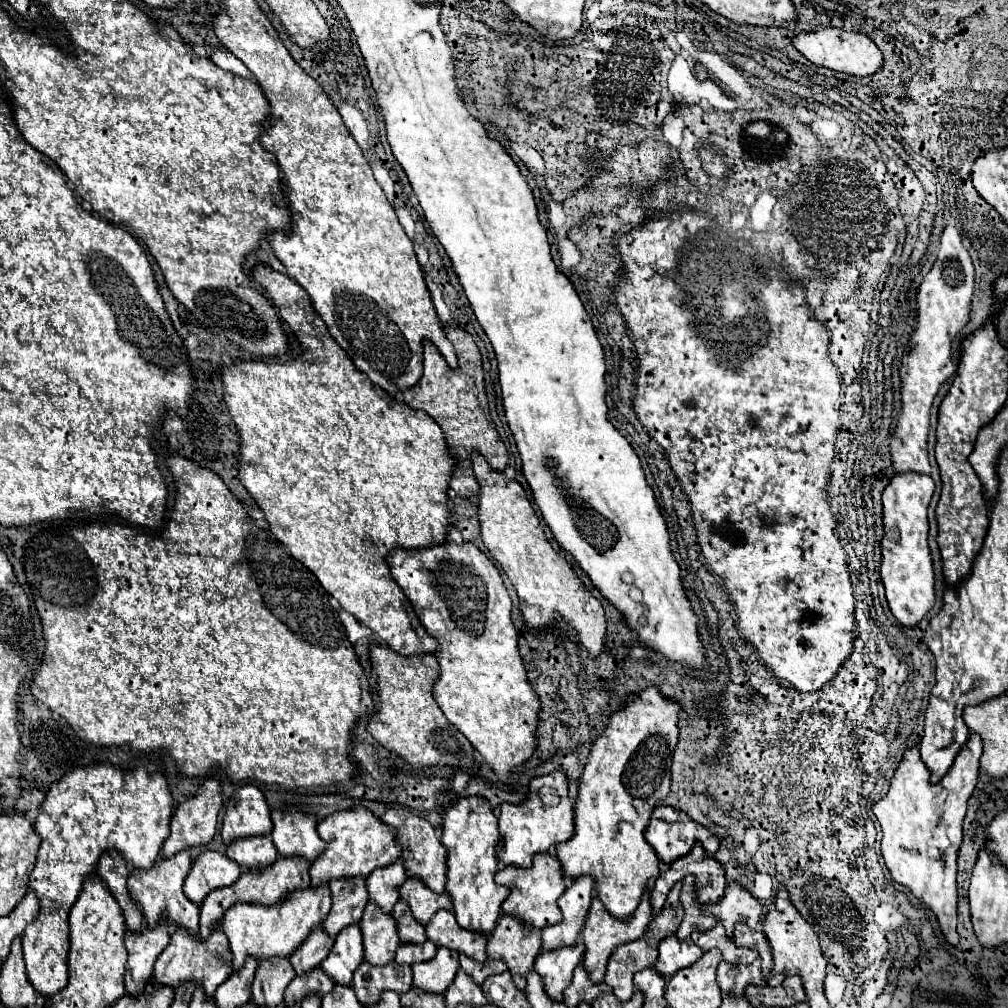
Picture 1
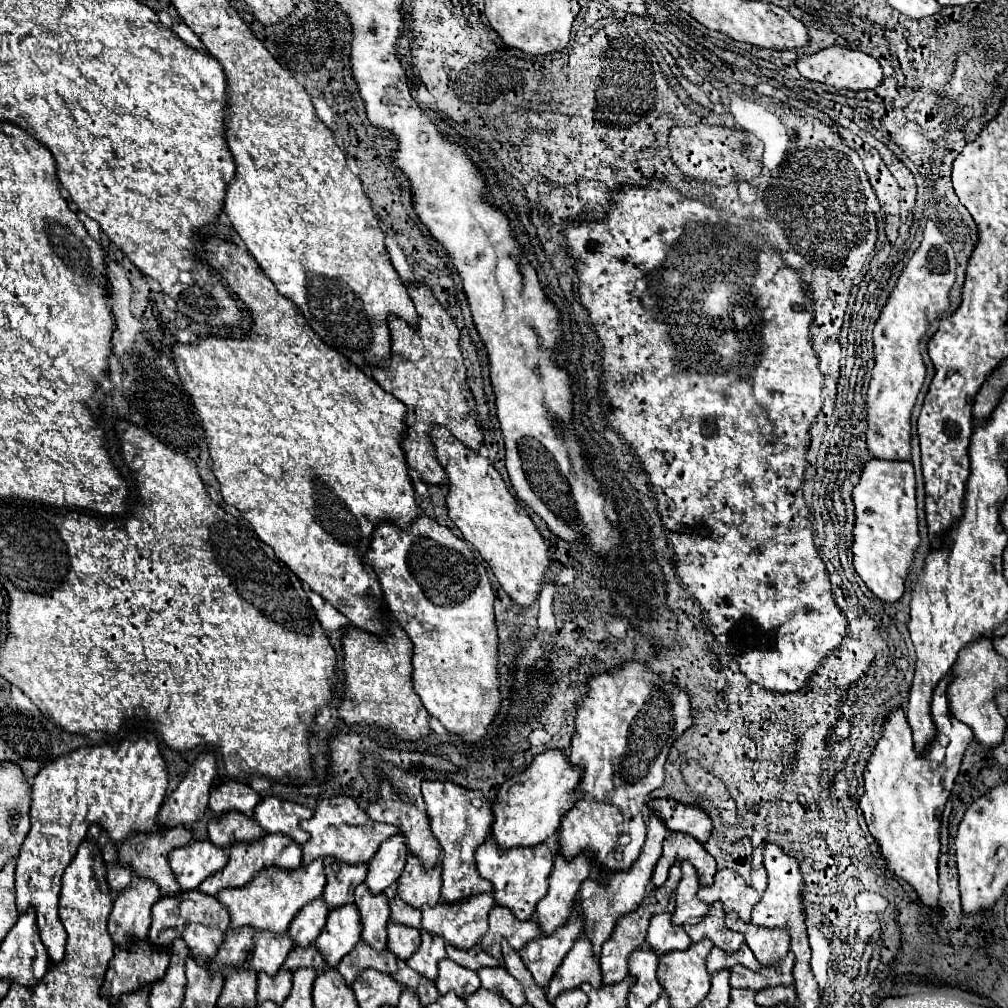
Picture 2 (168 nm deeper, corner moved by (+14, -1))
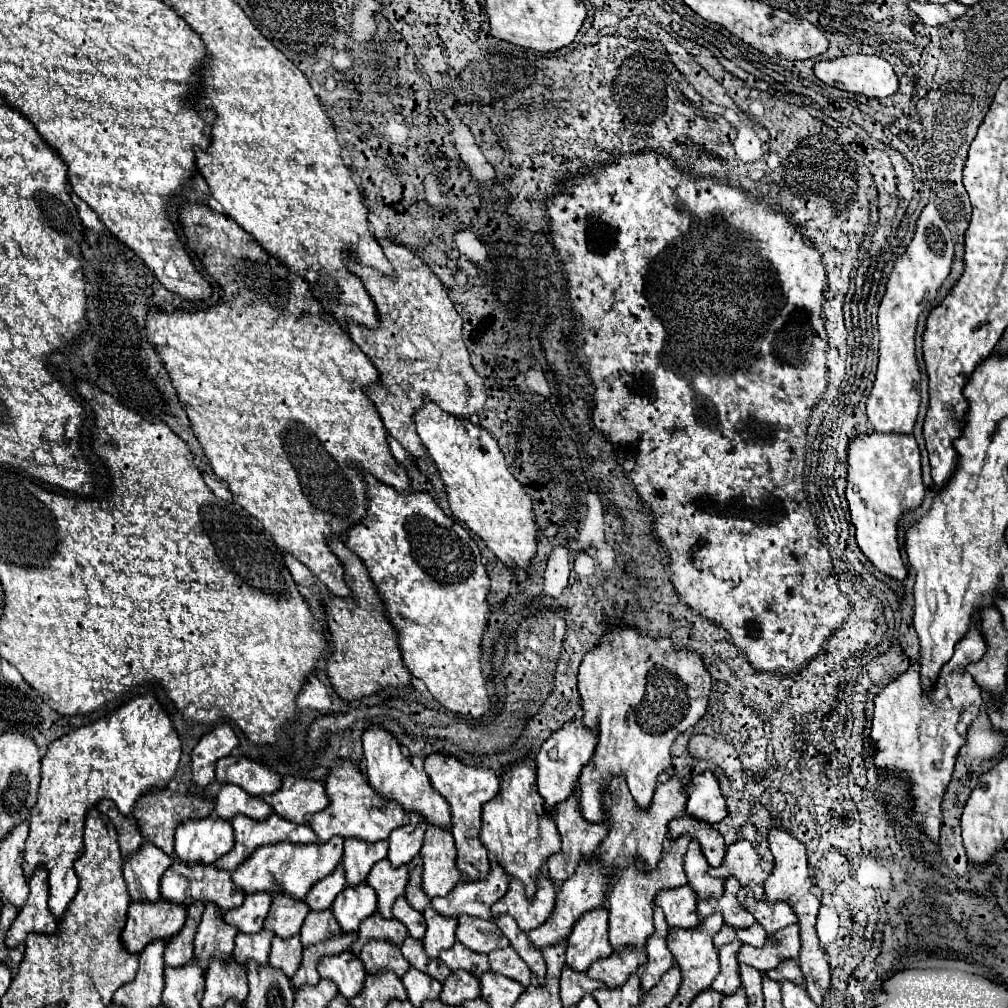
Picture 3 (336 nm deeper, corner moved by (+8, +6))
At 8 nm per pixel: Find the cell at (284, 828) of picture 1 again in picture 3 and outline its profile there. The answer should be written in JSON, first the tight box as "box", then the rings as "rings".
{"box":[261,778,327,824],"rings":[[[283,778],[283,786],[275,794],[261,796],[275,814],[285,820],[305,824],[309,814],[321,812],[327,806],[327,794],[323,784],[313,780]]]}

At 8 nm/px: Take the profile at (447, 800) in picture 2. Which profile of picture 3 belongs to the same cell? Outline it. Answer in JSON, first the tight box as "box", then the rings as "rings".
{"box":[425,754,499,880],"rings":[[[431,754],[425,760],[425,772],[431,780],[431,786],[449,802],[451,806],[451,834],[455,838],[457,848],[457,870],[461,872],[463,880],[485,880],[491,872],[487,850],[479,842],[481,832],[481,808],[485,802],[493,800],[499,792],[499,778],[493,770],[487,768],[471,768],[461,764],[455,756]]]}

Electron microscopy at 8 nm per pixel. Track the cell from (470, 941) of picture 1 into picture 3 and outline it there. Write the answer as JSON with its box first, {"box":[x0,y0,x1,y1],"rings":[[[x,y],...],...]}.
{"box":[431,862,509,920],"rings":[[[491,862],[487,880],[459,882],[447,896],[431,898],[431,908],[447,918],[459,918],[461,914],[491,920],[491,904],[495,904],[507,892],[509,876]]]}

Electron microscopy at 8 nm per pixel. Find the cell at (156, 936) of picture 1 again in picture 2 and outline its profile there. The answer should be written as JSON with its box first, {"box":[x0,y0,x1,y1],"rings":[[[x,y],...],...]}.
{"box":[109,879,161,945],"rings":[[[135,879],[113,903],[109,917],[109,935],[115,945],[129,945],[129,939],[145,939],[151,923],[151,907],[161,897],[151,879]]]}

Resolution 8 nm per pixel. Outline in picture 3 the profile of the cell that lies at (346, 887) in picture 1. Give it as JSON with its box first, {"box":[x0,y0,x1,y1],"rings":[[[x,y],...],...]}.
{"box":[341,840,387,888],"rings":[[[345,840],[341,864],[345,868],[347,886],[355,888],[365,882],[369,870],[379,860],[387,858],[387,842],[383,844],[359,844],[359,840]]]}

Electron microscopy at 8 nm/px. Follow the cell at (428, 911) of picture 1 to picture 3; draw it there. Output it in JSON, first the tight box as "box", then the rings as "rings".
{"box":[419,828,461,898],"rings":[[[427,828],[419,856],[423,860],[423,892],[427,892],[429,898],[447,896],[461,876],[455,868],[457,854],[451,832]]]}

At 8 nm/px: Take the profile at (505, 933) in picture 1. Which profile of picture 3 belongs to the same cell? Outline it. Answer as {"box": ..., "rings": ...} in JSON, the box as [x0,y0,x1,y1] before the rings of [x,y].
{"box":[493,880,555,932],"rings":[[[511,880],[507,894],[493,904],[493,918],[509,914],[515,918],[517,926],[523,932],[529,932],[541,926],[551,916],[553,906],[555,906],[555,888],[549,880],[539,884],[533,900],[525,898],[523,884],[519,884],[519,880]]]}

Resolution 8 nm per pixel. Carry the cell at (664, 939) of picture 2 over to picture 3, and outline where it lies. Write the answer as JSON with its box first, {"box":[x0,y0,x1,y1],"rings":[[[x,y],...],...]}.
{"box":[655,886,699,928],"rings":[[[689,886],[659,892],[659,896],[655,896],[655,906],[659,906],[665,912],[667,924],[671,928],[695,928],[695,926],[699,926],[699,918],[695,914],[697,896],[695,896],[695,892],[691,892]]]}

